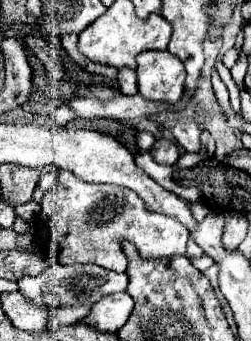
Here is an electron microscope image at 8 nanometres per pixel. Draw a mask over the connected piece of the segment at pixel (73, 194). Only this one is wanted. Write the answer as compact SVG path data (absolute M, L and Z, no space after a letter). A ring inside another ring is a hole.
M60 171L56 187L42 199L40 227L58 249L62 265L94 263L108 271L126 271L124 253L116 253L122 239L134 243L144 259L160 259L172 255L186 255L188 229L168 215L150 211L144 201L130 189L120 185L94 185L78 179L70 171Z

